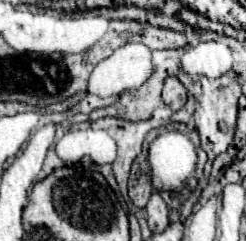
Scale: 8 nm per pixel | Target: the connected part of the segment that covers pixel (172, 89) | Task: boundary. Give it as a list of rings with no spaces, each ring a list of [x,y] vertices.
[[[166,77],[164,79],[164,89],[162,89],[162,99],[170,105],[172,111],[178,111],[186,103],[186,87],[178,81],[178,77]]]

